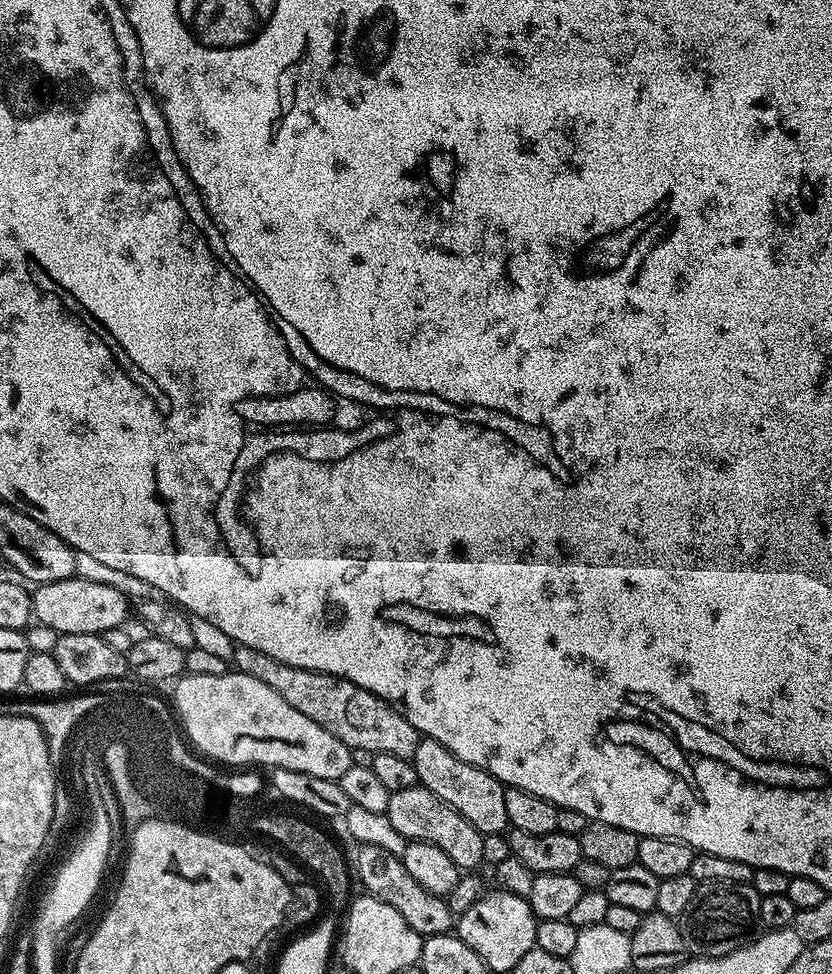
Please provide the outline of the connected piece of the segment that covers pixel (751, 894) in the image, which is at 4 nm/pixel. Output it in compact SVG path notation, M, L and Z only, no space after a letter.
M710 882L697 884L690 906L679 917L680 933L693 957L725 956L756 939L761 931L760 898L751 883Z

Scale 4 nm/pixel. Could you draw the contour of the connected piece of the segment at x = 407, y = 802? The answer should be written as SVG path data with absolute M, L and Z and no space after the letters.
M421 784L410 786L410 790L398 790L390 794L390 806L386 806L384 814L388 816L390 823L402 834L406 841L430 842L430 846L438 846L455 864L462 870L476 870L484 864L482 858L482 842L484 833L480 832L458 810L446 806L438 794L430 794Z

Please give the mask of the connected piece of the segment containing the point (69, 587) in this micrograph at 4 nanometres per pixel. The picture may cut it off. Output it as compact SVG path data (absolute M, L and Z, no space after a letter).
M77 575L62 582L46 582L35 585L31 589L31 594L33 621L42 626L50 626L50 630L54 630L61 636L66 634L94 634L99 636L106 630L121 627L125 623L124 619L130 616L130 601L127 596L122 594L122 590L114 590L114 586L102 586L102 582L86 582Z

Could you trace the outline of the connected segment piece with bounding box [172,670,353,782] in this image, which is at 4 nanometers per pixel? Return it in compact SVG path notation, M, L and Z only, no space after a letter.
M241 672L185 674L175 681L172 701L178 704L184 724L199 731L208 757L221 765L268 764L269 769L298 770L314 774L314 778L339 782L353 764L352 749L334 738L330 730L322 730L318 722L310 722L306 714L298 714L282 694Z

